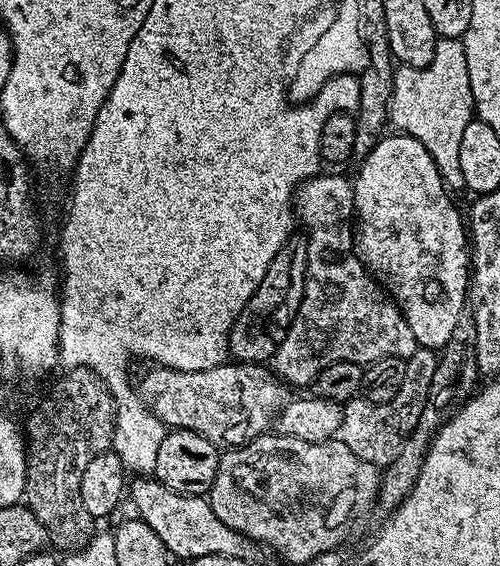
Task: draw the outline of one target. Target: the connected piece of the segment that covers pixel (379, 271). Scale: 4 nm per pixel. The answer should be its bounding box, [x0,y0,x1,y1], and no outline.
[353,136,471,351]

